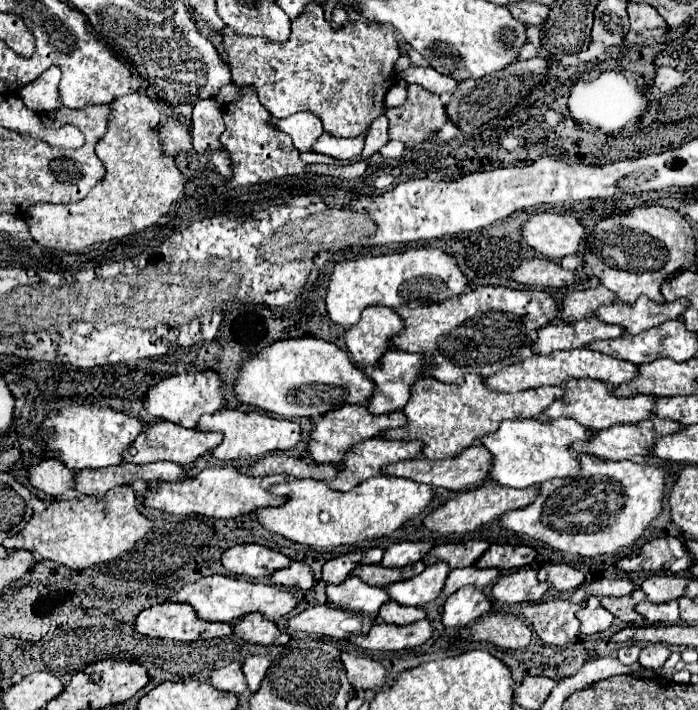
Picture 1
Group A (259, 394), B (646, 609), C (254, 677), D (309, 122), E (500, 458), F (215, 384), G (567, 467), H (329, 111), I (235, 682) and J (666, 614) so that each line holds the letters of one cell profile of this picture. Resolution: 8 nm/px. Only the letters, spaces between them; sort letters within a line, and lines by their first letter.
A
B J
C
D
E G
F
H
I

